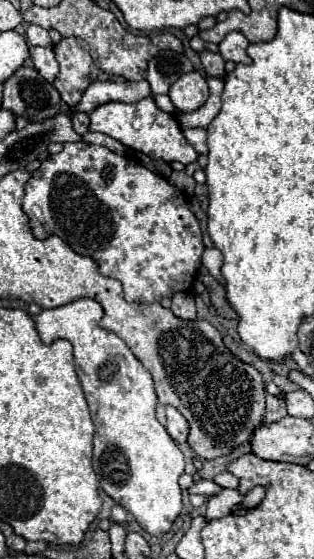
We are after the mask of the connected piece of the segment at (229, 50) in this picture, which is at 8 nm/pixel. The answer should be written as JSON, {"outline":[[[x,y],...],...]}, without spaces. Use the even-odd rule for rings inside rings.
{"outline":[[[228,33],[224,37],[224,41],[220,43],[220,55],[226,59],[226,61],[234,61],[234,63],[246,63],[250,65],[252,59],[248,57],[246,53],[246,47],[248,47],[248,39],[242,35],[242,33]]]}

